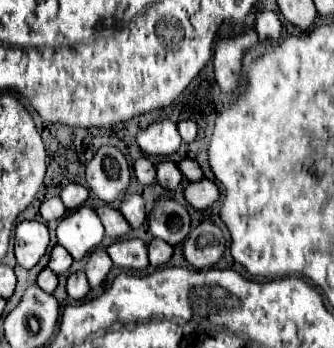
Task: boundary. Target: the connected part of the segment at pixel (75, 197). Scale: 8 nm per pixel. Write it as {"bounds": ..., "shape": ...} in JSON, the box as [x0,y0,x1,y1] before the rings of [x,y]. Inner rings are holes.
{"bounds":[59,184,89,210],"shape":[[[67,184],[61,190],[61,194],[59,194],[59,198],[63,200],[63,204],[65,204],[67,210],[75,210],[75,208],[83,206],[85,200],[87,200],[87,196],[89,196],[89,190],[83,188],[81,184]]]}

